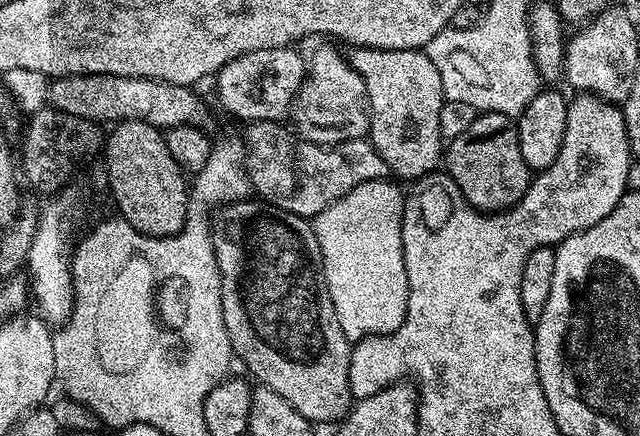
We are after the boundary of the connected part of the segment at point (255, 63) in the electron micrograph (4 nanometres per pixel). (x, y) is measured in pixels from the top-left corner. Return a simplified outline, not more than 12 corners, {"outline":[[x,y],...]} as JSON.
{"outline":[[294,46],[238,55],[214,76],[235,119],[279,123],[305,78]]}

